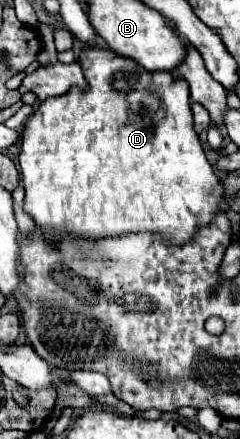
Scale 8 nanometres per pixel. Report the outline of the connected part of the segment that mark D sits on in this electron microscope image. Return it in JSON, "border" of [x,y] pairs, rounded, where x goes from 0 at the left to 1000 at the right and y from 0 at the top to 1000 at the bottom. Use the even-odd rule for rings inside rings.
{"border":[[[354,109],[329,123],[329,146],[346,155],[354,182],[363,182],[363,205],[338,205],[304,196],[288,214],[238,219],[238,223],[196,223],[171,232],[171,241],[138,255],[129,269],[113,269],[104,292],[88,301],[88,351],[79,351],[79,378],[88,378],[88,410],[104,428],[104,483],[129,487],[146,510],[188,528],[196,542],[246,542],[263,533],[313,533],[313,538],[371,538],[371,542],[429,542],[429,538],[496,538],[521,528],[663,528],[713,551],[754,556],[779,551],[813,519],[829,524],[846,510],[879,506],[896,483],[913,483],[913,460],[921,460],[921,419],[913,405],[888,392],[879,374],[854,360],[829,305],[804,292],[804,260],[792,237],[788,194],[763,178],[721,178],[713,169],[688,169],[679,159],[654,169],[621,169],[596,150],[571,150],[546,132],[496,128],[471,114],[429,114],[429,109]],[[538,219],[629,219],[638,251],[613,251],[621,241],[579,241],[588,251],[546,251],[538,241]]]}

